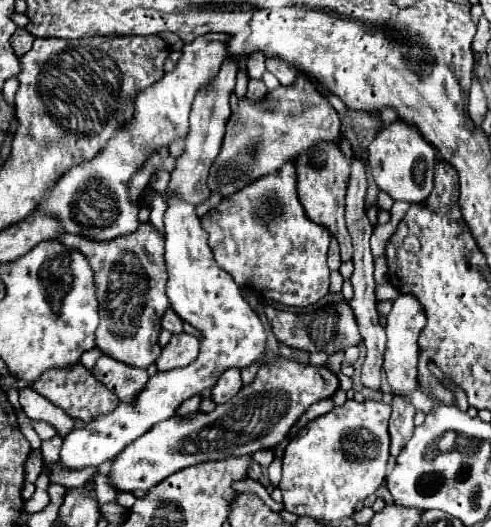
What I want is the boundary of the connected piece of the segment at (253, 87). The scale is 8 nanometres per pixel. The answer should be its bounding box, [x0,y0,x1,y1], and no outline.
[247,79,267,103]

